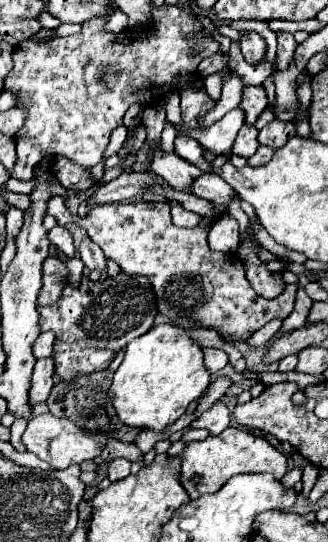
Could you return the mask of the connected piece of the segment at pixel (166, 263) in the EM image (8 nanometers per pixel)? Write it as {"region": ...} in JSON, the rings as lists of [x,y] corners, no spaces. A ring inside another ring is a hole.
{"region":[[[52,196],[46,202],[46,214],[54,216],[58,224],[68,224],[76,222],[80,228],[88,232],[88,236],[104,250],[106,258],[114,260],[124,274],[138,274],[146,276],[152,284],[152,290],[156,294],[156,308],[158,314],[162,314],[168,322],[178,322],[178,320],[190,320],[200,328],[212,328],[216,330],[224,340],[248,340],[256,330],[260,330],[264,324],[270,320],[284,320],[288,314],[294,310],[294,298],[298,284],[288,284],[284,292],[274,298],[266,300],[260,294],[254,292],[246,278],[246,270],[242,260],[236,254],[218,254],[208,248],[206,242],[206,230],[212,226],[212,218],[204,218],[200,226],[196,228],[176,228],[170,220],[170,206],[166,202],[158,204],[148,204],[148,202],[138,202],[138,204],[102,204],[102,206],[92,206],[86,218],[72,216],[68,208],[64,206],[60,196]]]}

